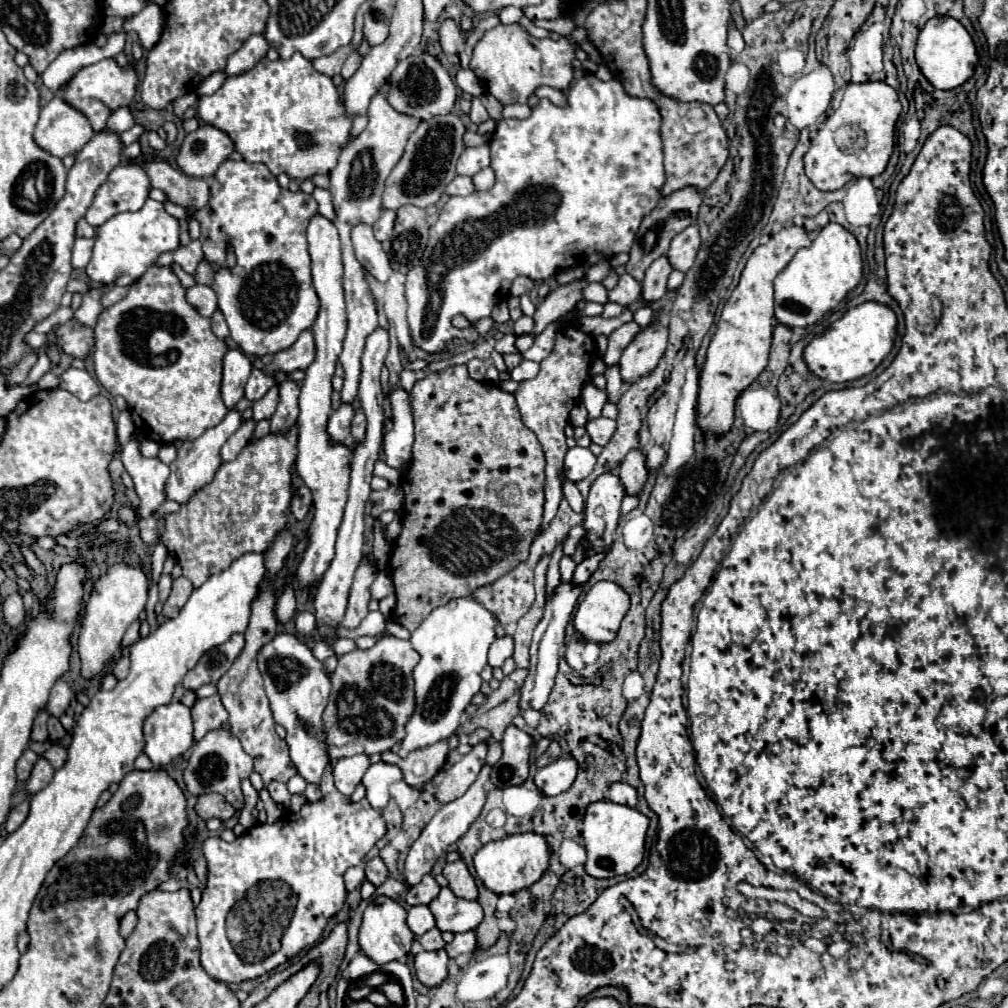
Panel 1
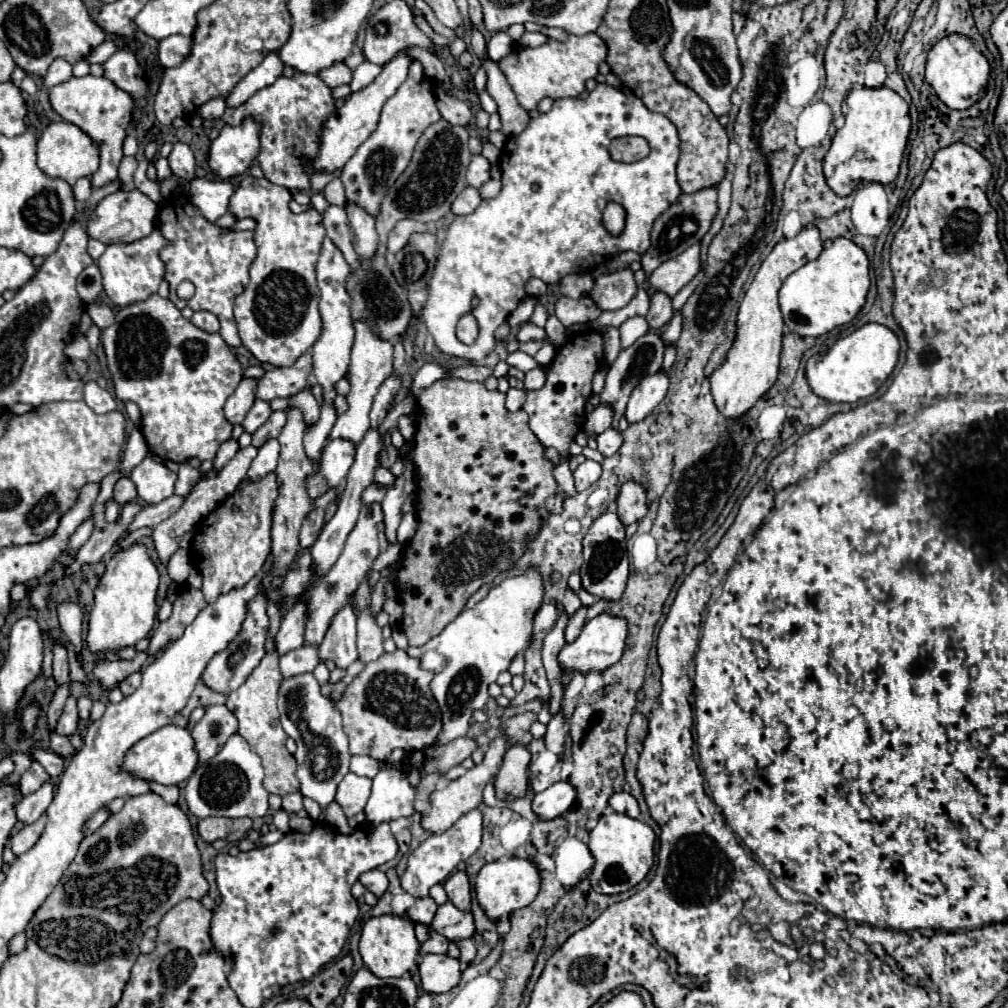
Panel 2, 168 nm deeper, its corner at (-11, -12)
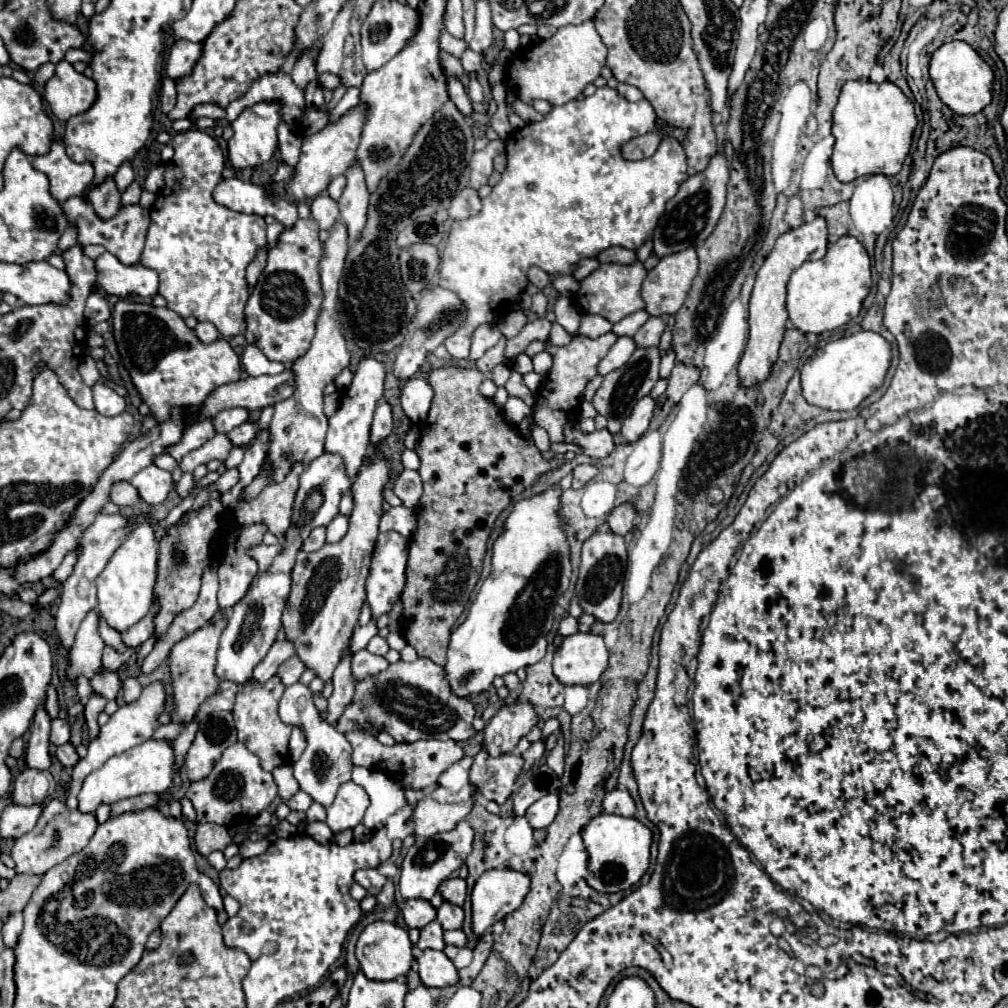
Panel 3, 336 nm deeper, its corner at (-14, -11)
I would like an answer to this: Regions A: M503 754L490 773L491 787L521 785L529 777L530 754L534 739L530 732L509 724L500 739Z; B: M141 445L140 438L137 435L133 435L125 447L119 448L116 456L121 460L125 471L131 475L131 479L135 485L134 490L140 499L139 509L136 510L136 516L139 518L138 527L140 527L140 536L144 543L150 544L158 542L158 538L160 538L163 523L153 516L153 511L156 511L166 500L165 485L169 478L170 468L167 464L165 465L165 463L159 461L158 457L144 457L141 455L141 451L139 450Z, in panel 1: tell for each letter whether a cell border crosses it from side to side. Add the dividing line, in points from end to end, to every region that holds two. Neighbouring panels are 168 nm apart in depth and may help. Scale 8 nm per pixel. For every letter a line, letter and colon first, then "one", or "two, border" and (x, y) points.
A: one
B: one

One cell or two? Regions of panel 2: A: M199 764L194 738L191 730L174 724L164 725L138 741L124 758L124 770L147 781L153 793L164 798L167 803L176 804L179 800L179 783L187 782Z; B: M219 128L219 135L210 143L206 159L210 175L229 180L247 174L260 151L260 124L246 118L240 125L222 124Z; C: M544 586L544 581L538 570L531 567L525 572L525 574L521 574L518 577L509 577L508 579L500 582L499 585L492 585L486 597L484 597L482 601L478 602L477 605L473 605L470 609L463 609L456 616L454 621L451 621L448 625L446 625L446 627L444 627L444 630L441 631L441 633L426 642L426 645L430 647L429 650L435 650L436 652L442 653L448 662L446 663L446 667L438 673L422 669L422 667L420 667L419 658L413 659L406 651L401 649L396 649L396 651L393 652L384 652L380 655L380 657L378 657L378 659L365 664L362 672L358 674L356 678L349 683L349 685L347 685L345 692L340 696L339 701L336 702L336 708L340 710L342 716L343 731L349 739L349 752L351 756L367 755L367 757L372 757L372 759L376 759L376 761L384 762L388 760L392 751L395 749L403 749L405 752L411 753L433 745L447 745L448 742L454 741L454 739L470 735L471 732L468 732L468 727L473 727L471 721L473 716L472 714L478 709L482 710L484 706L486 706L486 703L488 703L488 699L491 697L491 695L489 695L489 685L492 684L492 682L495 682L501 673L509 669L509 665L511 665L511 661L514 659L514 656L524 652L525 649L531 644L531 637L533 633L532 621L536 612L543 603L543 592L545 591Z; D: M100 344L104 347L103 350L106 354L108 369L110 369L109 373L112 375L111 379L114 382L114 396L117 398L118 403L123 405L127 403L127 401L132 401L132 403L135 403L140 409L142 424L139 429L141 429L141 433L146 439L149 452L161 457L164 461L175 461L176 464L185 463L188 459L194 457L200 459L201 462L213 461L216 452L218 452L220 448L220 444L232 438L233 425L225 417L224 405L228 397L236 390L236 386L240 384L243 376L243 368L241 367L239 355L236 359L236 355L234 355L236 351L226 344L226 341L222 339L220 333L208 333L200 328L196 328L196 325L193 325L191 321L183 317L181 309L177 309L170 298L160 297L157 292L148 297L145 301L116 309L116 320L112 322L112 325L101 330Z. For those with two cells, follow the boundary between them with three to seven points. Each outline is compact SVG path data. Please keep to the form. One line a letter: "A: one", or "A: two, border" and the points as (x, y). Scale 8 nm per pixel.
A: two, border (147, 782), (153, 779), (162, 784), (174, 784), (176, 786)
B: one
C: two, border (435, 673), (428, 685), (440, 715), (440, 729), (433, 740), (433, 744)
D: one

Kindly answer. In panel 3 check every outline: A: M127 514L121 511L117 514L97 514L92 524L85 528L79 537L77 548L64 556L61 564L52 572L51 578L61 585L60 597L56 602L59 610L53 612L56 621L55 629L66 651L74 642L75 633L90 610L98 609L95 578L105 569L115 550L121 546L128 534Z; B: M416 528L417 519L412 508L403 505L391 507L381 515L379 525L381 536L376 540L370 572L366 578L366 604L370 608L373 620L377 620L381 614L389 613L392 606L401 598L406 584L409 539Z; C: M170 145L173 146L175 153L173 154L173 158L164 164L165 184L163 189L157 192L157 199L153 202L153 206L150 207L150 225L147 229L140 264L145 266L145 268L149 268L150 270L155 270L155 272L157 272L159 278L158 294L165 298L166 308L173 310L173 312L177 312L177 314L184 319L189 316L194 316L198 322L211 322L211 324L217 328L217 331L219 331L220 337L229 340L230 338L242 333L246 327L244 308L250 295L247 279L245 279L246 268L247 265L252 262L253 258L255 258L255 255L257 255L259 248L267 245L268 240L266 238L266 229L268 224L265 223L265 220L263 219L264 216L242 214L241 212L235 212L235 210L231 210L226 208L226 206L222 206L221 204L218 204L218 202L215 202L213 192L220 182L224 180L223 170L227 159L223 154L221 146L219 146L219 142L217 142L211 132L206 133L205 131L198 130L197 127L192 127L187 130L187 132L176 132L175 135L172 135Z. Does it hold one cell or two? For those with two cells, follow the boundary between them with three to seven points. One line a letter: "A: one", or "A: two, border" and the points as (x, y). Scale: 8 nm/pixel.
A: two, border (77, 547), (76, 560), (72, 571), (62, 582), (61, 586)
B: two, border (381, 534), (392, 532), (401, 534), (408, 539)
C: one

